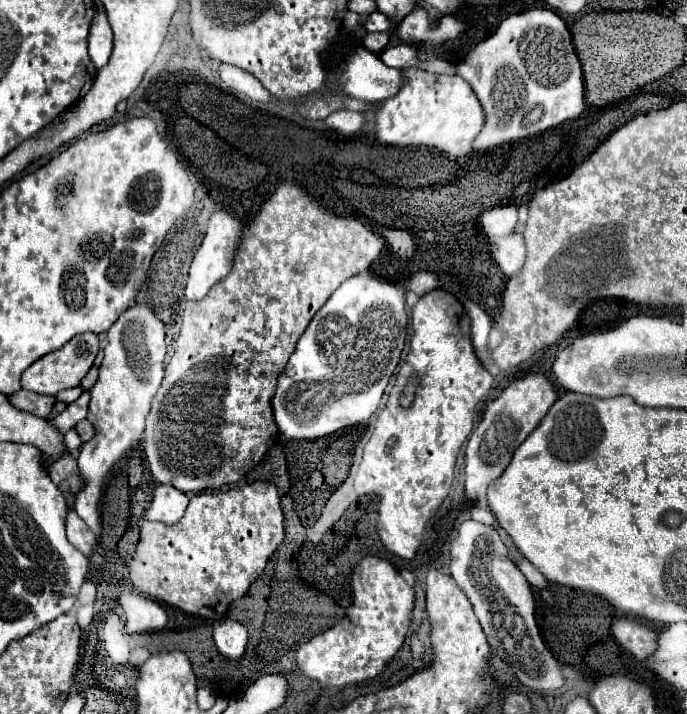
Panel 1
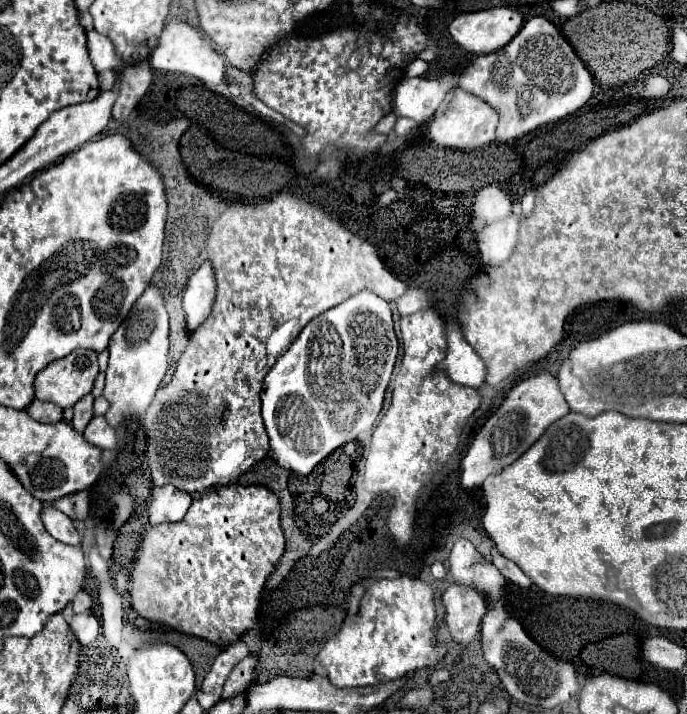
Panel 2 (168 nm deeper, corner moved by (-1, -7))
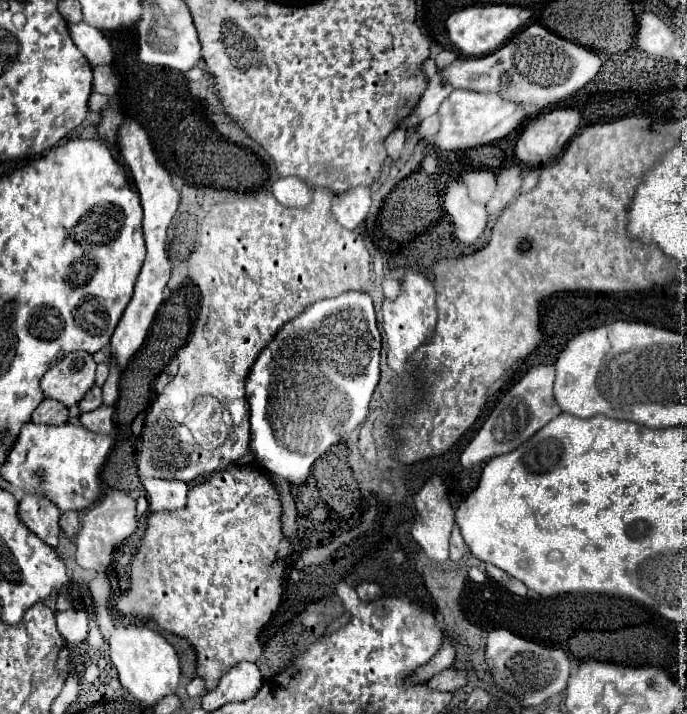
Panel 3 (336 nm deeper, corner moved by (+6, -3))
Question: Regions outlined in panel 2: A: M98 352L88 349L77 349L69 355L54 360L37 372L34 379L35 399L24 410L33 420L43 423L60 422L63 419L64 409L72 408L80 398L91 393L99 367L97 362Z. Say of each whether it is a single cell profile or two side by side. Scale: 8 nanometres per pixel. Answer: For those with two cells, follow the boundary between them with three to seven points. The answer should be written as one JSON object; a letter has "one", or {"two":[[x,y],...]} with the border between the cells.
{"A":{"two":[[36,397],[41,400],[51,401],[63,409]]}}

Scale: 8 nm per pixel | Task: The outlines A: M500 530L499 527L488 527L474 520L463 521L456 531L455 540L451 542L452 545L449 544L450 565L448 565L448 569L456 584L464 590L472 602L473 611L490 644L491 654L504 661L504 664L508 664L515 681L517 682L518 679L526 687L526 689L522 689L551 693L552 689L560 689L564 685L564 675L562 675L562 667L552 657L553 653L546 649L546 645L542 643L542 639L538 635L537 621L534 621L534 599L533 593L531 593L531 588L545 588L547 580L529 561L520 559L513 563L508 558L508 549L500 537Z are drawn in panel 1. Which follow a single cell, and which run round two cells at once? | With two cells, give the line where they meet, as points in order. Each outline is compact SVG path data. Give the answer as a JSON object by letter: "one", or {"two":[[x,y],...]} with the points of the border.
{"A":{"two":[[514,563],[522,575],[531,587]]}}

